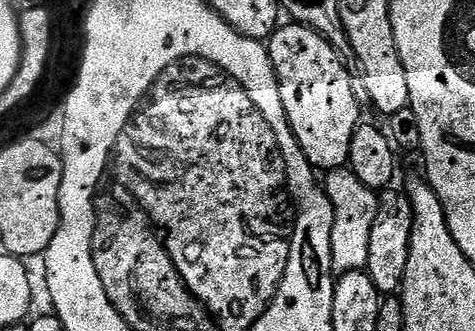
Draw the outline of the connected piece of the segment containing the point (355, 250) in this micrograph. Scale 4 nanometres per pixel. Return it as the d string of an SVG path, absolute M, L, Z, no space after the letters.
M347 166L328 171L326 176L327 197L333 206L331 270L336 274L364 271L369 262L369 234L373 234L379 205L376 189L365 186L365 182L361 182L361 178L357 178L357 174L353 174Z

